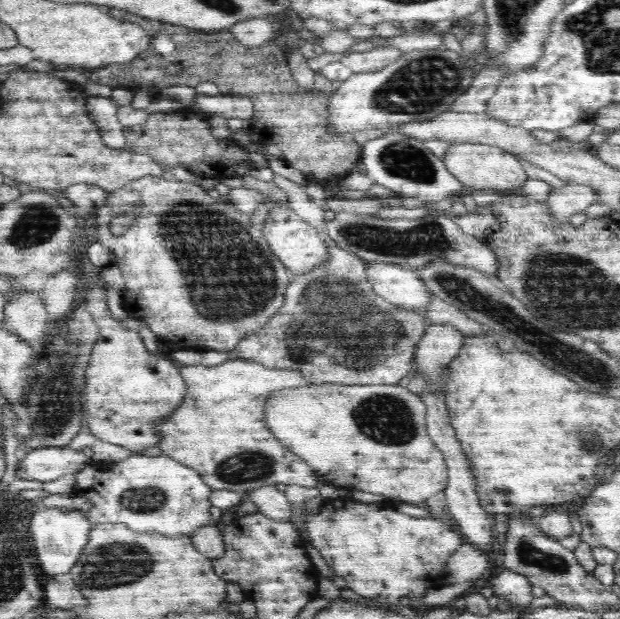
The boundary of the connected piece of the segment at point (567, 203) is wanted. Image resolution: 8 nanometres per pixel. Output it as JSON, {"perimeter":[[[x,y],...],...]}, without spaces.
{"perimeter":[[[569,183],[565,187],[551,188],[547,203],[550,206],[550,213],[554,218],[561,218],[562,222],[571,222],[570,217],[577,212],[588,213],[588,208],[592,203],[601,203],[600,195],[590,186],[584,184]]]}

